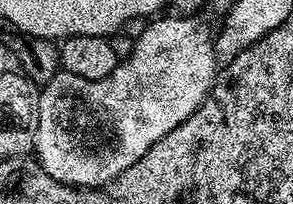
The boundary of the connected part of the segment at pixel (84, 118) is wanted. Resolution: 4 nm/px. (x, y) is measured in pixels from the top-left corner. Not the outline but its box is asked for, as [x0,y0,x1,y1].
[35,16,219,186]

